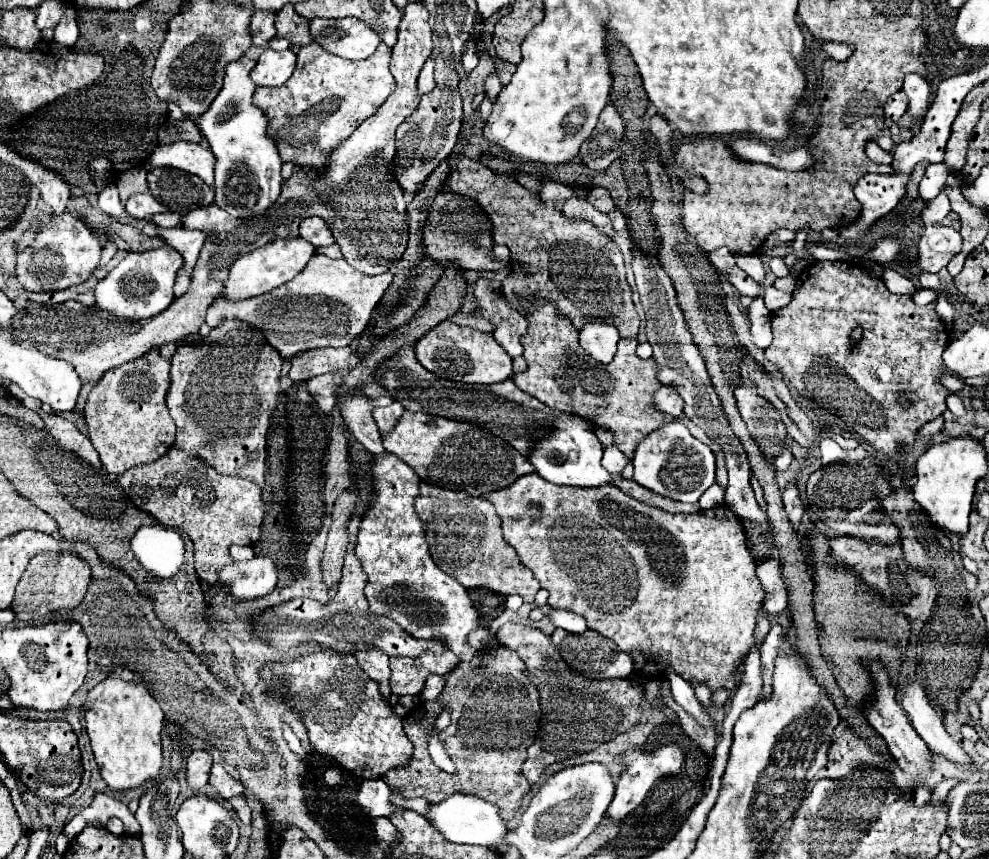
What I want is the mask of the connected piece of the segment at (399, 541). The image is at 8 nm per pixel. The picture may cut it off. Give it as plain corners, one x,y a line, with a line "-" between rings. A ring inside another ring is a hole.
391,452
373,456
371,462
377,498
361,520
355,546
357,558
369,576
365,586
369,610
389,616
403,632
419,640
445,640
459,660
471,660
477,650
467,642
467,636
479,628
479,614
467,590
431,560
425,526
413,508
419,496
419,476

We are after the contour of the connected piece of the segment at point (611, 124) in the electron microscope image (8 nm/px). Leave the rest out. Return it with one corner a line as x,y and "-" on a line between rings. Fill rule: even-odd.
607,104
599,116
599,124
593,130
589,144
581,146
579,158
581,162
595,170
603,172
621,156
621,136
623,136
623,120
613,104

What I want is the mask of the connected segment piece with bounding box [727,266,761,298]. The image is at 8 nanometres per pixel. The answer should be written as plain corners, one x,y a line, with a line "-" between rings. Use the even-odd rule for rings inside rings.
739,266
729,268
727,280
729,280
741,294
745,294
745,296
749,296
749,298
755,298
755,296
761,294
761,286
759,286
755,280
751,280

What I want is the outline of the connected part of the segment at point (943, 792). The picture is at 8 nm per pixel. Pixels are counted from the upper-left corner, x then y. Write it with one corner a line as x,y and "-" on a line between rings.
948,779
939,783
933,790
930,802
933,802
933,806
938,806
945,801
948,793
952,788
957,785
958,781
956,779

